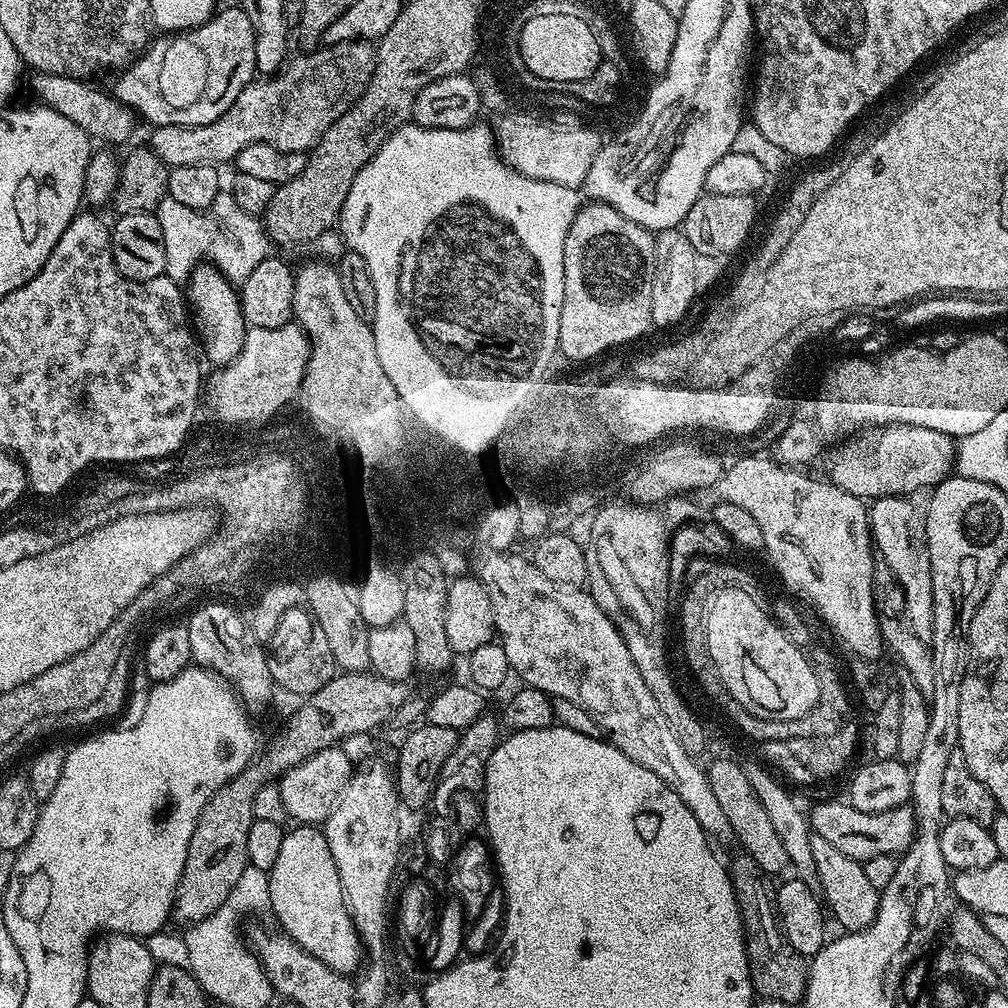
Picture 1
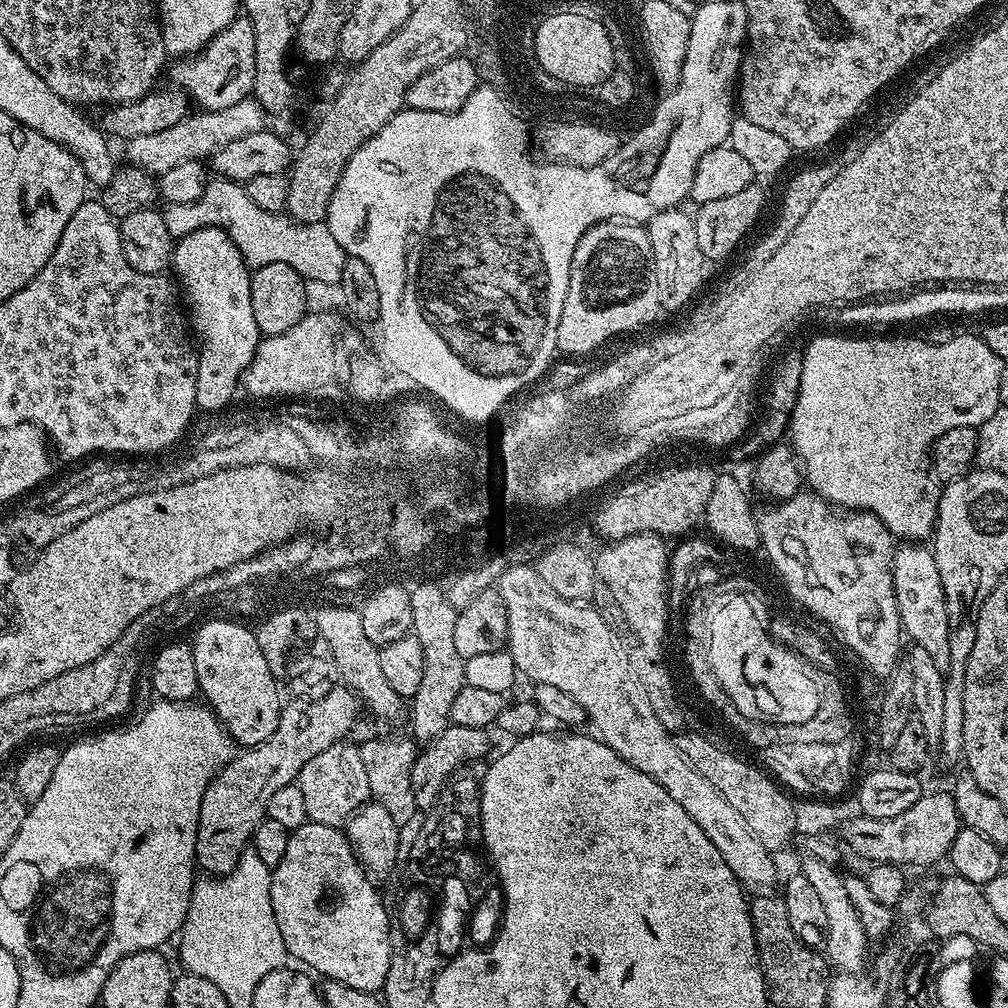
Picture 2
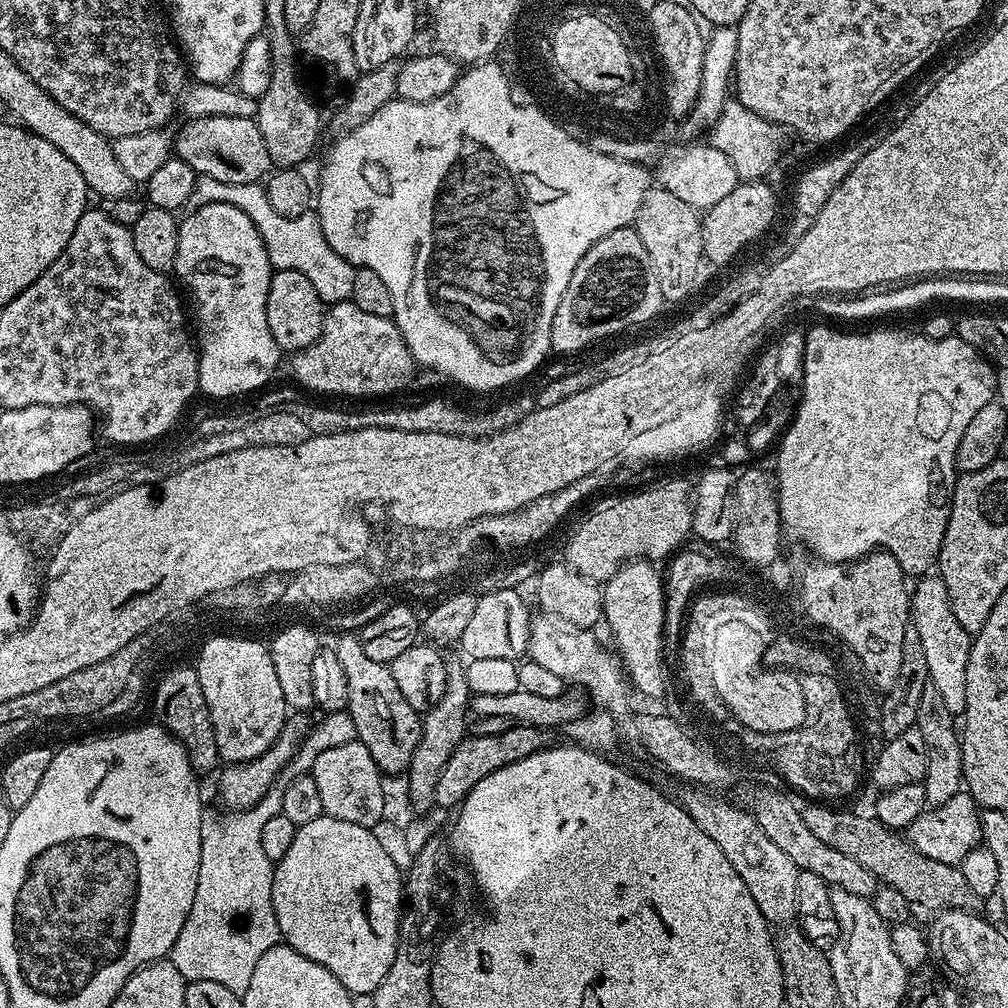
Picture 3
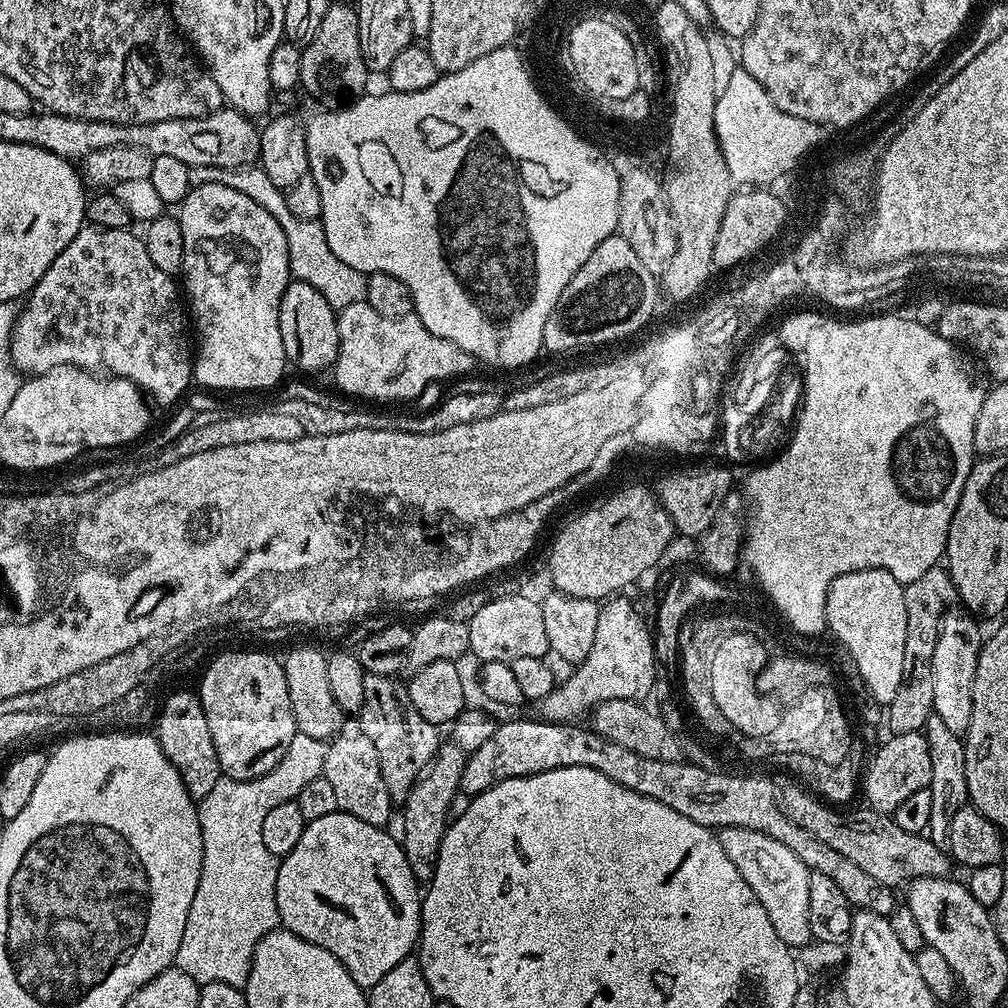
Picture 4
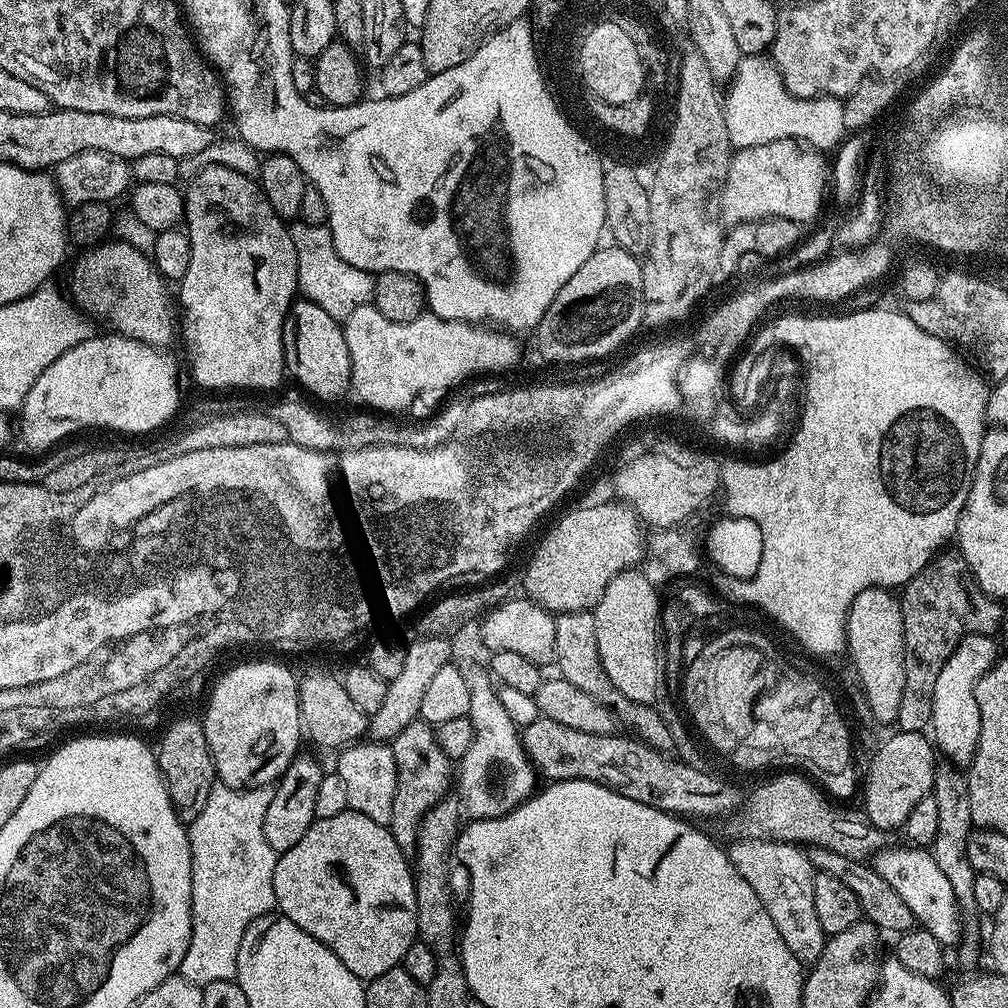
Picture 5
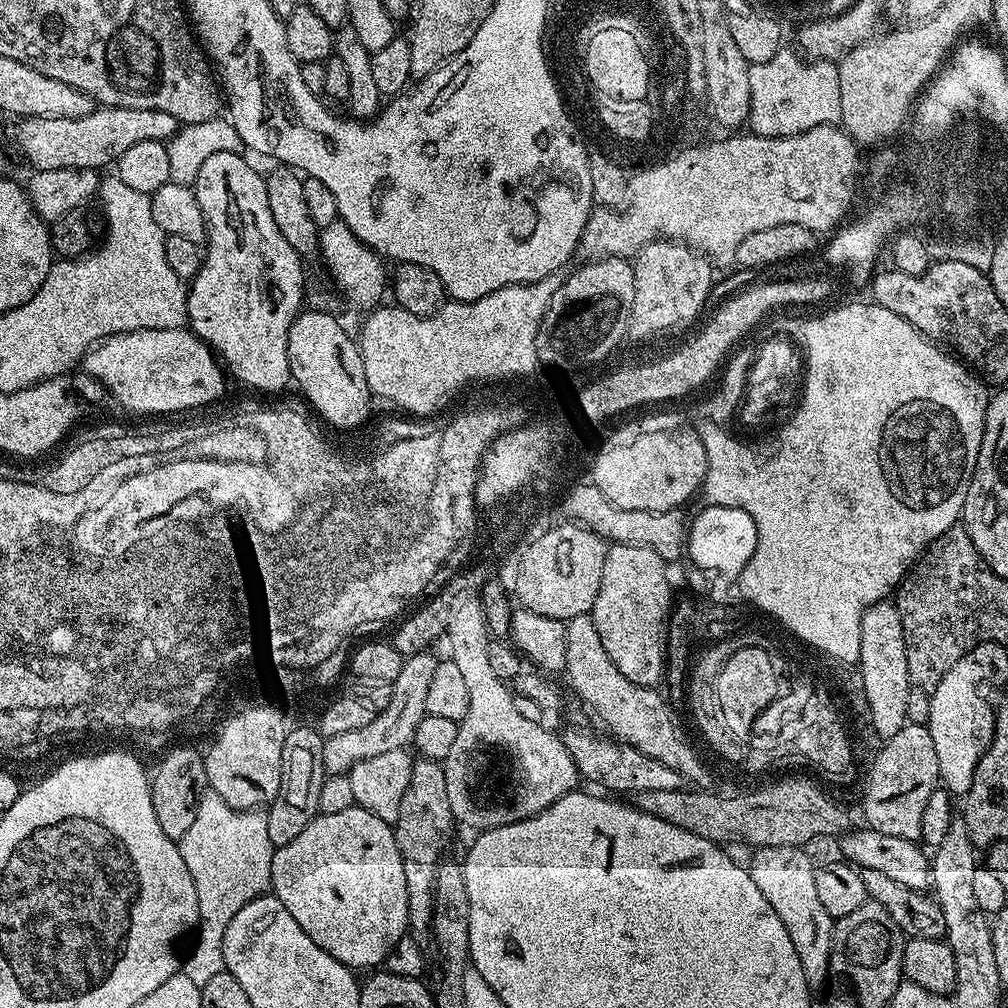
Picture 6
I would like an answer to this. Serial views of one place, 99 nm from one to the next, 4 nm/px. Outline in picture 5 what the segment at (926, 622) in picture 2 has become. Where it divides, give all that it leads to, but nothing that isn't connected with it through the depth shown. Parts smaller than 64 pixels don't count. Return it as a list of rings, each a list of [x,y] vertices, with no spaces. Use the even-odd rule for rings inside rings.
[[[963,636],[950,654],[946,666],[942,666],[938,682],[934,682],[934,714],[930,736],[939,755],[949,764],[967,766],[976,753],[980,733],[976,683],[991,670],[998,659],[994,641],[992,636]]]

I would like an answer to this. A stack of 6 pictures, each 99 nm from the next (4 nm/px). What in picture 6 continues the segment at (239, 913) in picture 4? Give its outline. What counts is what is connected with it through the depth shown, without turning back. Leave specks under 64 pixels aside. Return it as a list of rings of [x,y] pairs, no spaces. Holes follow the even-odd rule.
[[[211,790],[205,791],[198,802],[198,814],[190,830],[178,841],[182,862],[194,878],[194,890],[198,894],[198,914],[200,919],[195,929],[196,945],[192,953],[182,960],[182,975],[190,978],[194,986],[201,988],[225,971],[222,954],[222,938],[230,920],[246,902],[255,896],[263,896],[272,882],[273,846],[270,833],[266,830],[266,815],[263,811],[240,812],[226,806],[222,798]]]

